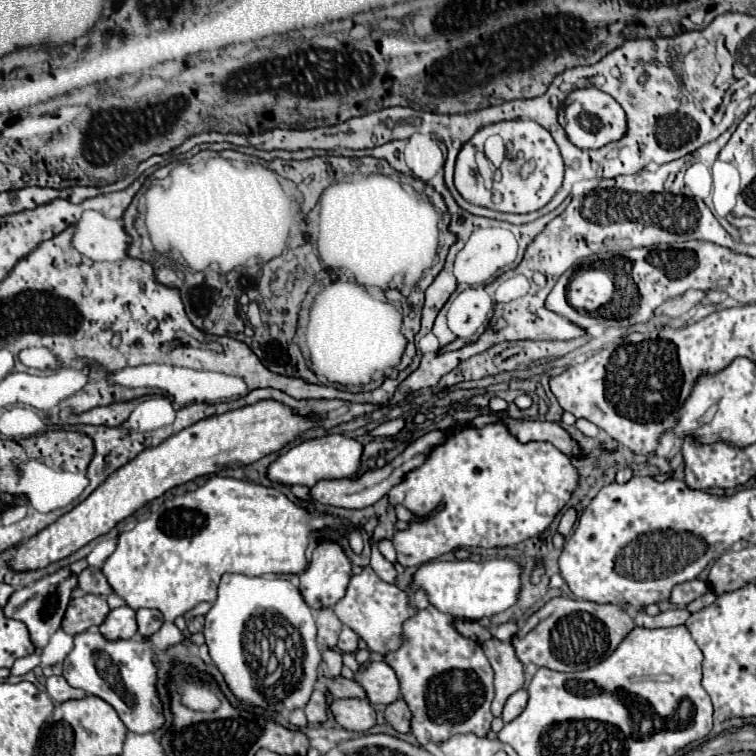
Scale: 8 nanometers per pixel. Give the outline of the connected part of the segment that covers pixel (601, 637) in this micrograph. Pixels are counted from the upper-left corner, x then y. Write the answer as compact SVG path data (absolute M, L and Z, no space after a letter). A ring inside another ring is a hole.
M557 597L529 617L511 643L521 663L535 663L553 671L583 671L607 659L633 627L633 617L619 605Z

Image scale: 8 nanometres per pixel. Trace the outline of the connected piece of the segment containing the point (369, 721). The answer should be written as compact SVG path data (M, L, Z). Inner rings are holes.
M335 699L331 705L331 711L335 715L335 721L347 731L365 733L377 725L377 715L369 701Z

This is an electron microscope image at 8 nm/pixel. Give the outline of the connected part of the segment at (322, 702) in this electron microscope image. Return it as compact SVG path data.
M315 689L313 695L311 695L311 701L307 703L305 707L305 715L309 719L311 725L323 725L327 721L327 699L325 699L325 693L321 689Z

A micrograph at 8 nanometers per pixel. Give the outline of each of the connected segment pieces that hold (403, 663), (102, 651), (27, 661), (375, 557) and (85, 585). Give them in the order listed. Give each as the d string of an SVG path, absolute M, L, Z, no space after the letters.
M435 607L419 611L407 619L405 641L399 651L385 657L401 681L401 695L413 713L413 735L421 745L427 741L443 743L457 733L487 737L491 731L493 669L481 645L459 635L451 621L451 615L439 613Z
M97 629L75 635L75 647L65 657L63 677L71 687L83 689L89 695L95 695L109 703L127 731L131 733L155 733L165 725L163 703L157 693L157 655L151 647L135 637L127 641L107 641Z
M37 653L21 657L19 661L15 661L15 665L11 667L11 675L25 675L29 671L33 671L37 665L41 665L41 657Z
M373 545L373 553L371 553L371 567L373 567L373 571L375 571L383 581L387 581L387 583L395 583L395 581L397 581L397 571L395 571L395 567L375 549L375 545Z
M89 567L89 569L85 569L79 575L79 587L75 589L75 595L81 597L81 595L89 595L89 593L95 593L95 595L113 595L113 589L107 583L107 579L105 579L101 569Z

